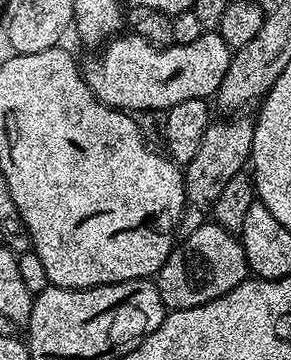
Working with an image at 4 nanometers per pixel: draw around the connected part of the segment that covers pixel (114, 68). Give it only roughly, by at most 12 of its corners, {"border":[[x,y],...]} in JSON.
{"border":[[117,35],[83,69],[129,114],[215,97],[234,49]]}

